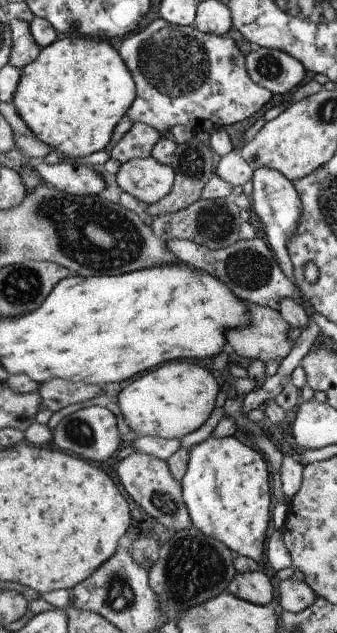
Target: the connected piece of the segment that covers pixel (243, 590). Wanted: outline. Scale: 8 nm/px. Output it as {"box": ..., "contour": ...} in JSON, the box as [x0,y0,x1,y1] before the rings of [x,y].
{"box":[227,571,274,605],"contour":[[[261,571],[237,573],[230,581],[227,592],[257,605],[268,605],[274,598],[272,582]]]}

